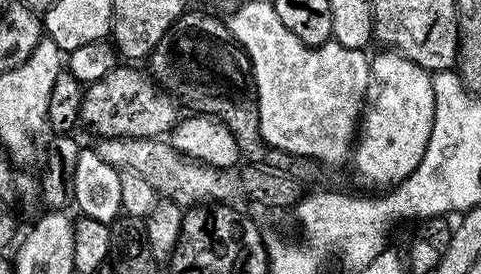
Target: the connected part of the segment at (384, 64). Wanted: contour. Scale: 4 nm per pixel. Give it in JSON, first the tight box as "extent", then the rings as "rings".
{"extent":[351,49,435,189],"rings":[[[385,49],[380,52],[382,55],[373,55],[369,64],[369,94],[367,106],[364,108],[361,122],[359,124],[359,134],[355,139],[355,150],[351,155],[351,163],[357,166],[357,171],[370,183],[373,187],[383,187],[379,189],[395,188],[421,164],[423,153],[427,149],[427,141],[431,137],[431,129],[433,128],[433,118],[435,117],[435,93],[433,92],[433,80],[430,72],[423,70],[419,65],[412,63],[407,57],[397,54],[392,49]]]}

